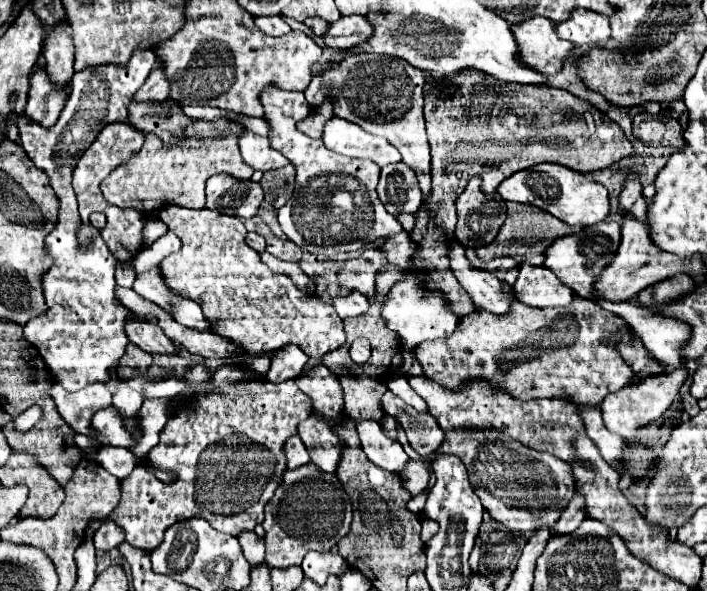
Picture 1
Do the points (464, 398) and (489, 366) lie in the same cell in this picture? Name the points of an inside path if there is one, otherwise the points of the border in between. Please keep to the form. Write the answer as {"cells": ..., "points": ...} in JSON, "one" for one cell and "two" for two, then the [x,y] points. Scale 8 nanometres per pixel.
{"cells":"two","points":[[440,385],[448,390],[458,391],[464,382],[478,379],[492,383],[492,386],[500,387],[505,392]]}

